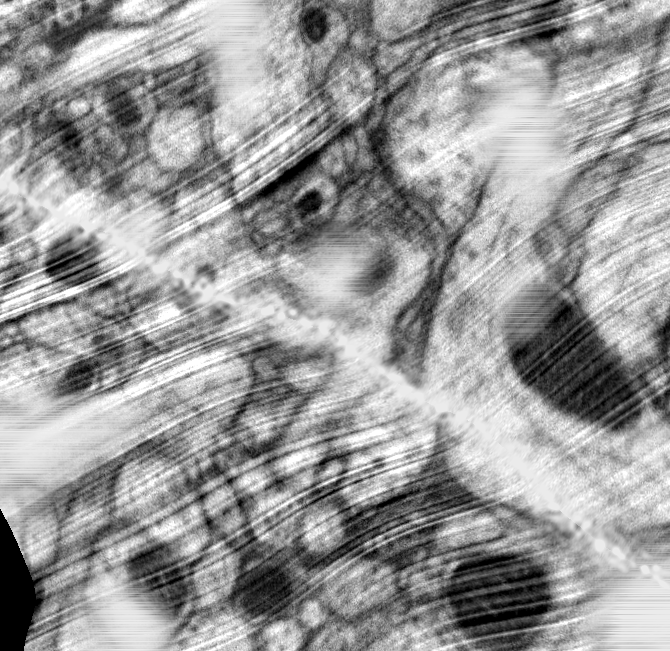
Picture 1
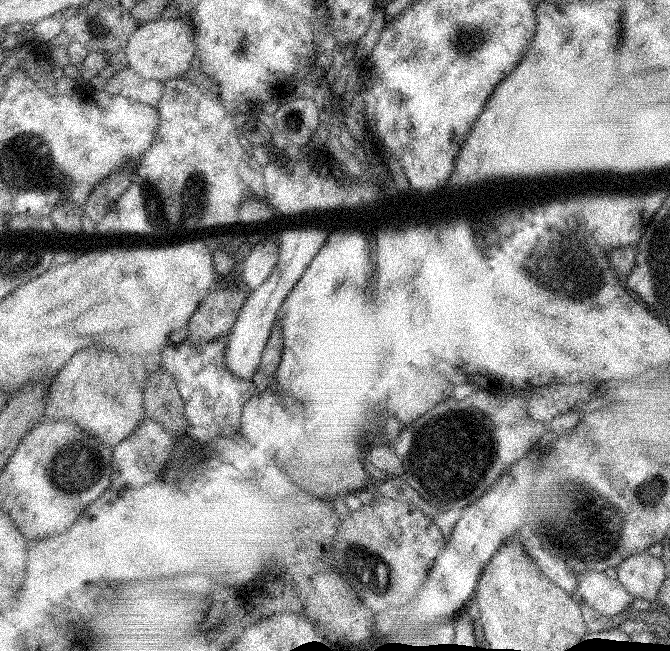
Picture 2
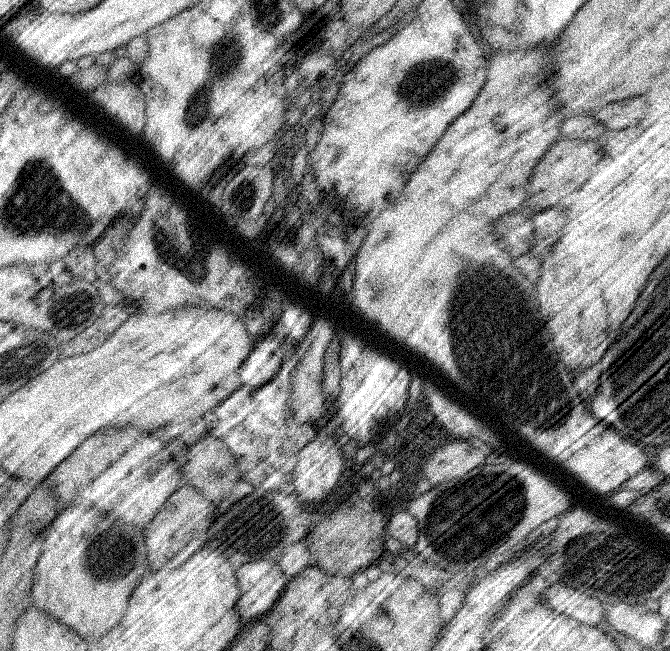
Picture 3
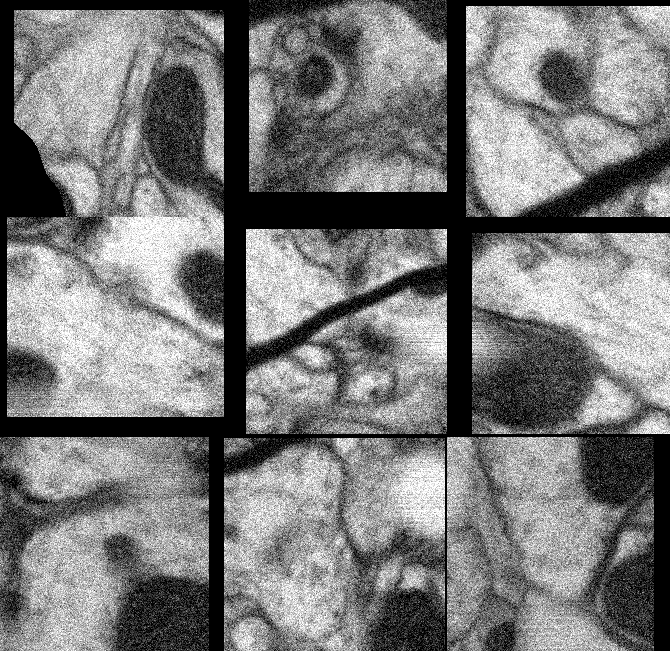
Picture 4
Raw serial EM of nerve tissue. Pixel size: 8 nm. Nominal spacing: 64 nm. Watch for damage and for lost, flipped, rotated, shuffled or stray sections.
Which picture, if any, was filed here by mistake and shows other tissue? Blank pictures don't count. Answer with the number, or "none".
none

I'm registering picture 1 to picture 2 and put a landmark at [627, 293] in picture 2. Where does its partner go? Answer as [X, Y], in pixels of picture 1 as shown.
[668, 416]

